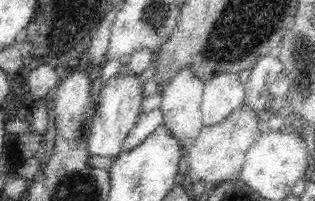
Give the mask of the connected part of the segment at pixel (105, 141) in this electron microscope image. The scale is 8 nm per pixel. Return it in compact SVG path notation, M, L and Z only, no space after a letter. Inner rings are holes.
M129 71L127 75L119 77L119 73L105 84L101 89L101 102L96 114L93 116L90 126L90 135L87 140L87 149L92 156L102 156L102 158L116 158L123 150L123 142L130 129L136 124L138 116L141 114L142 85L138 77Z

